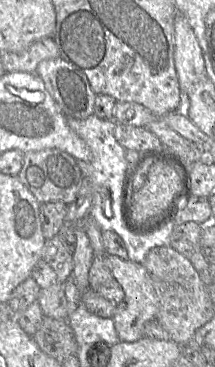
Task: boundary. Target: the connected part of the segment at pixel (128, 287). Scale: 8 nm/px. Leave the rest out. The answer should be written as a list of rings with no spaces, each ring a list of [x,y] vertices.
[[[107,255],[112,274],[121,285],[125,297],[116,306],[113,320],[120,341],[135,342],[143,338],[144,325],[156,319],[158,313],[158,297],[147,269],[141,263],[123,260],[116,255]]]

